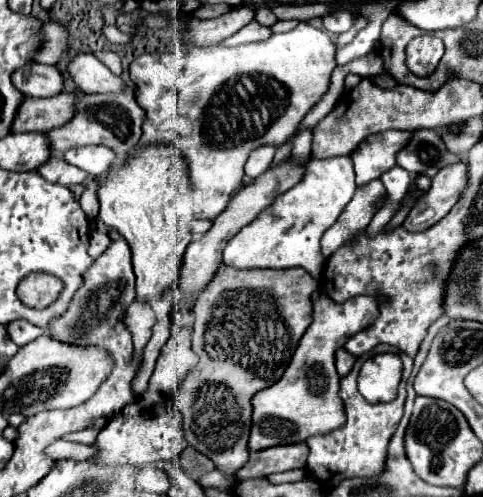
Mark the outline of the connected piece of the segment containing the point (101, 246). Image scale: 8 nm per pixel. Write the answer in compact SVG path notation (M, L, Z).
M97 231L91 232L89 254L91 254L93 258L99 258L99 256L107 250L107 246L109 246L109 244L111 244L111 238L109 238L107 234Z

